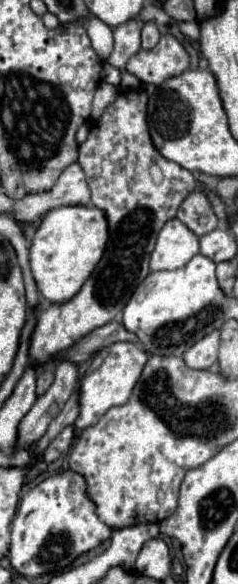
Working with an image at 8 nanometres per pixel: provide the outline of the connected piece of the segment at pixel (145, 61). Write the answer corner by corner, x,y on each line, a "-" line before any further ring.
165,34
153,50
139,50
127,64
127,70
135,74
143,84
161,84
171,76
179,76
189,68
189,54
181,42

